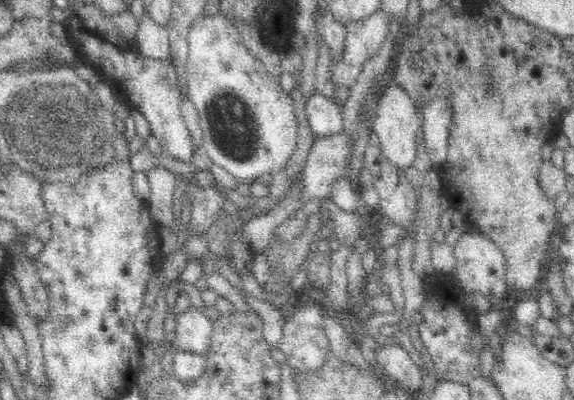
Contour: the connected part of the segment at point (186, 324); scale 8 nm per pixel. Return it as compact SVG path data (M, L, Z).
M189 307L176 317L177 323L169 330L171 343L178 351L203 354L212 339L212 321L202 309Z

